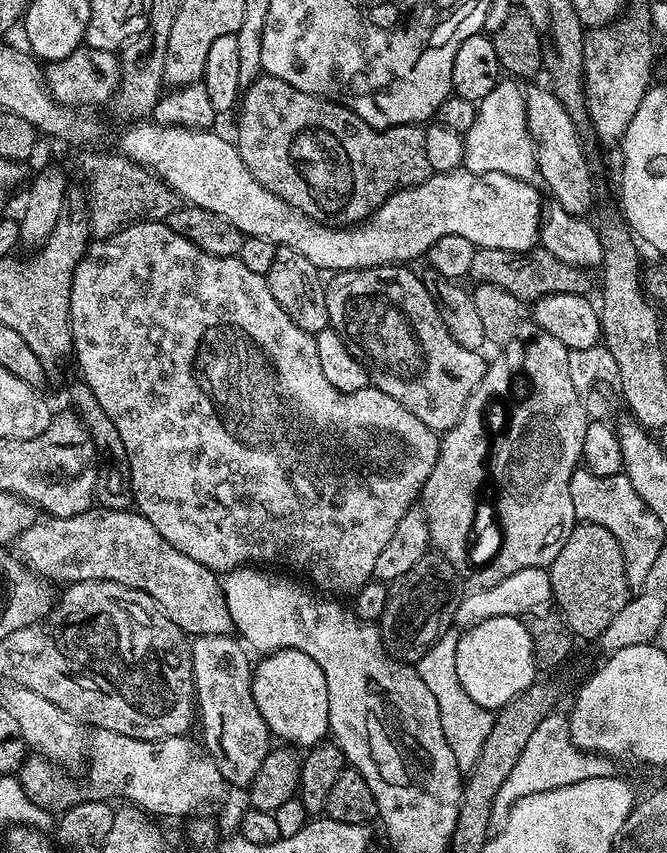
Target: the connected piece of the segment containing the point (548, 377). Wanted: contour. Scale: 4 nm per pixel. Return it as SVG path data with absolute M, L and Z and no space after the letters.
M543 330L537 331L537 336L524 344L522 372L525 377L528 375L528 397L513 410L508 429L497 440L495 437L490 448L490 480L496 483L496 516L500 519L500 536L504 541L496 557L477 574L480 588L498 586L502 578L510 578L510 574L518 574L518 570L547 569L554 558L558 558L558 550L562 550L578 523L574 500L570 498L570 482L582 464L590 413L570 378L569 359L570 349Z

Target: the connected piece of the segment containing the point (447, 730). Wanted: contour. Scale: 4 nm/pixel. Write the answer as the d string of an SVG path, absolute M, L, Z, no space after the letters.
M441 635L428 647L423 658L418 662L418 671L422 682L426 682L426 690L434 694L434 702L438 702L438 714L442 718L442 730L446 734L446 742L454 756L454 762L462 770L471 770L484 749L486 738L492 729L493 713L489 709L478 706L466 694L462 682L458 682L456 673L456 641L457 637Z

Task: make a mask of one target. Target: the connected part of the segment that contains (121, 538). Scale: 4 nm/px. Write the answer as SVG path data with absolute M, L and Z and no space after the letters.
M93 506L82 514L37 519L15 540L14 552L28 571L49 582L109 580L142 590L189 637L227 636L233 631L217 573L174 550L135 510Z

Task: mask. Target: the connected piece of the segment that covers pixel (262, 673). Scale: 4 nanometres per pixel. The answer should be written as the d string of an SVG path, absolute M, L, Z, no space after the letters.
M293 648L269 652L261 660L264 661L257 663L252 673L252 693L269 733L304 750L319 744L330 732L326 674L322 674L322 668L314 658Z

